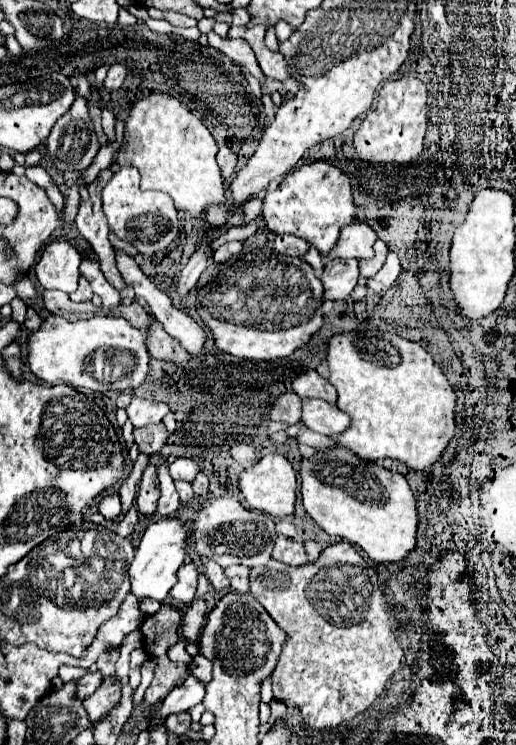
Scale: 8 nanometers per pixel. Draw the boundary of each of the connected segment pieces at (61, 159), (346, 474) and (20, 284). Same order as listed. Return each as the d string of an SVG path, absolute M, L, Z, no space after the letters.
M75 93L75 103L71 105L71 111L67 111L67 115L63 115L59 123L55 123L55 127L51 129L51 135L47 137L47 153L51 155L59 171L83 171L95 159L99 147L101 145L97 141L97 135L89 117L87 101L79 93Z
M331 447L325 451L317 451L313 457L301 459L301 499L305 511L329 537L339 537L341 541L359 547L367 553L369 559L377 563L401 561L415 547L417 507L407 479L397 471L389 471L373 461L359 459L349 449Z
M21 275L21 277L17 279L15 289L17 289L17 295L19 295L21 299L25 299L25 301L33 301L33 299L37 297L37 289L35 289L35 285L31 283L31 279L29 279L27 275Z

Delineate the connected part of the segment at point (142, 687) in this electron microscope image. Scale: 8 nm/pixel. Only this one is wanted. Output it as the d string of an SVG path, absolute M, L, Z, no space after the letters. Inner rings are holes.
M148 658L141 667L141 682L133 695L133 703L135 707L141 703L142 699L144 698L146 689L149 687L153 680L153 671L155 665L155 659Z

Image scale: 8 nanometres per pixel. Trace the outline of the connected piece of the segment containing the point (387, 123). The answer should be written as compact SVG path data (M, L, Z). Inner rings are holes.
M397 79L389 81L381 87L379 91L379 101L373 111L367 113L363 119L359 131L355 133L355 149L361 159L365 161L375 161L375 163L409 163L417 159L423 153L423 143L425 143L425 129L427 129L427 87L419 79Z

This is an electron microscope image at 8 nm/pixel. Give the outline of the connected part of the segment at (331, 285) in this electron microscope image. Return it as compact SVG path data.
M331 259L325 263L321 281L323 281L323 299L341 301L347 299L353 287L357 285L359 267L355 259Z

